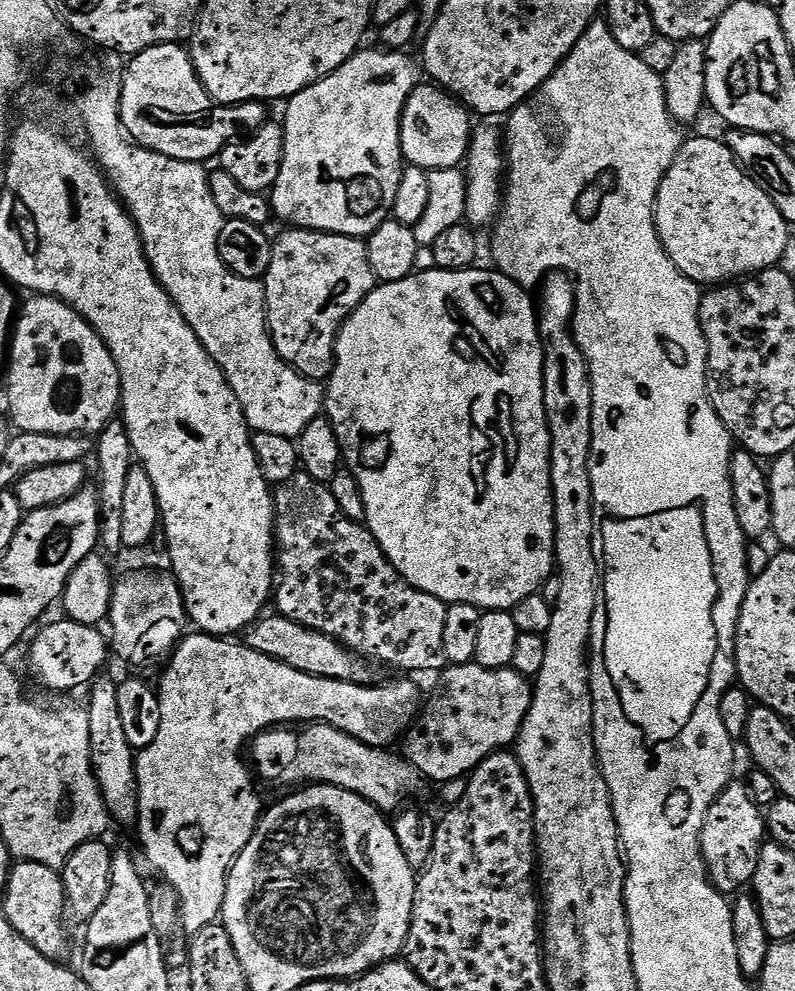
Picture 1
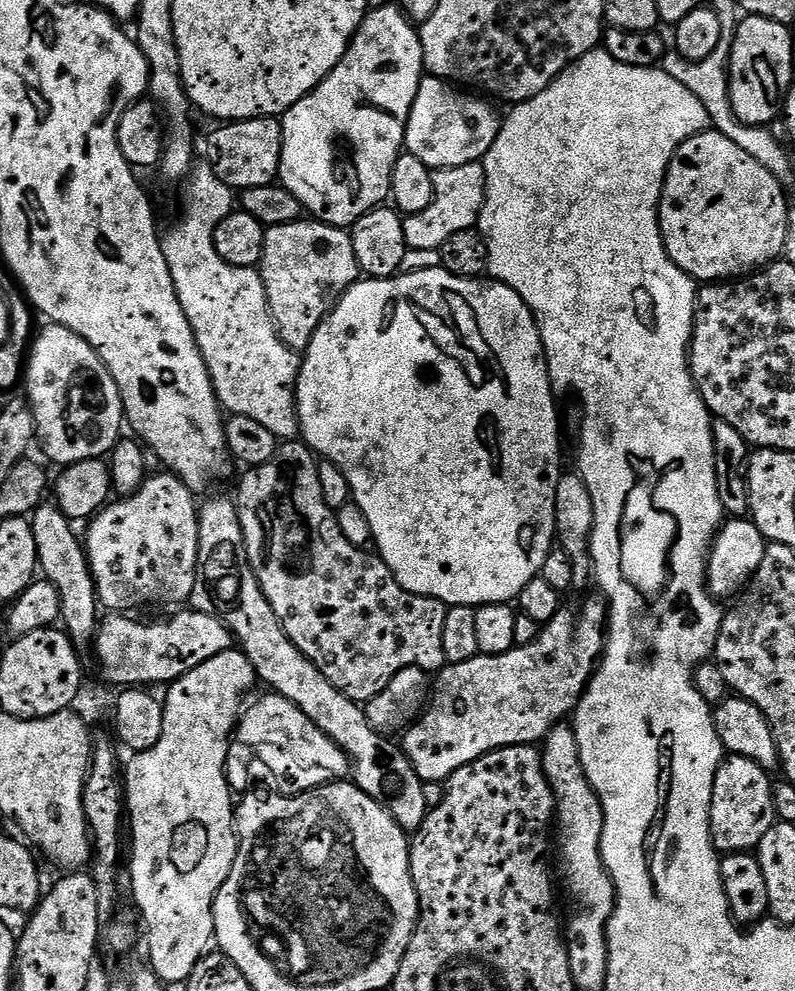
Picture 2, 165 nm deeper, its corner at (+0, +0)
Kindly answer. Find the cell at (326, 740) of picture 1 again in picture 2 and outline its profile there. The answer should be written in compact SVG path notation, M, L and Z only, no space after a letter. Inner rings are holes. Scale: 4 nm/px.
M275 694L267 695L241 715L238 721L238 740L240 736L241 742L249 744L248 748L252 750L257 750L268 742L278 746L288 744L287 748L291 748L291 753L295 756L304 756L308 764L320 764L320 768L324 768L324 776L333 776L336 782L347 781L350 776L347 754L323 730L314 726L314 722L310 722L310 718L306 718L306 714L302 714L294 702Z

